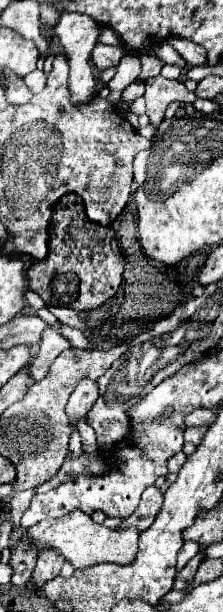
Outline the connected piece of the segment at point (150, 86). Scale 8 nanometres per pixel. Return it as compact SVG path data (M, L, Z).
M161 75L153 78L149 78L145 81L145 100L147 100L147 116L153 124L159 124L163 118L165 118L165 108L169 106L169 102L173 100L179 100L183 104L191 104L193 100L196 100L194 92L190 92L185 86L185 98L178 95L178 93L184 93L184 86L179 86L179 81L169 81L163 78Z

